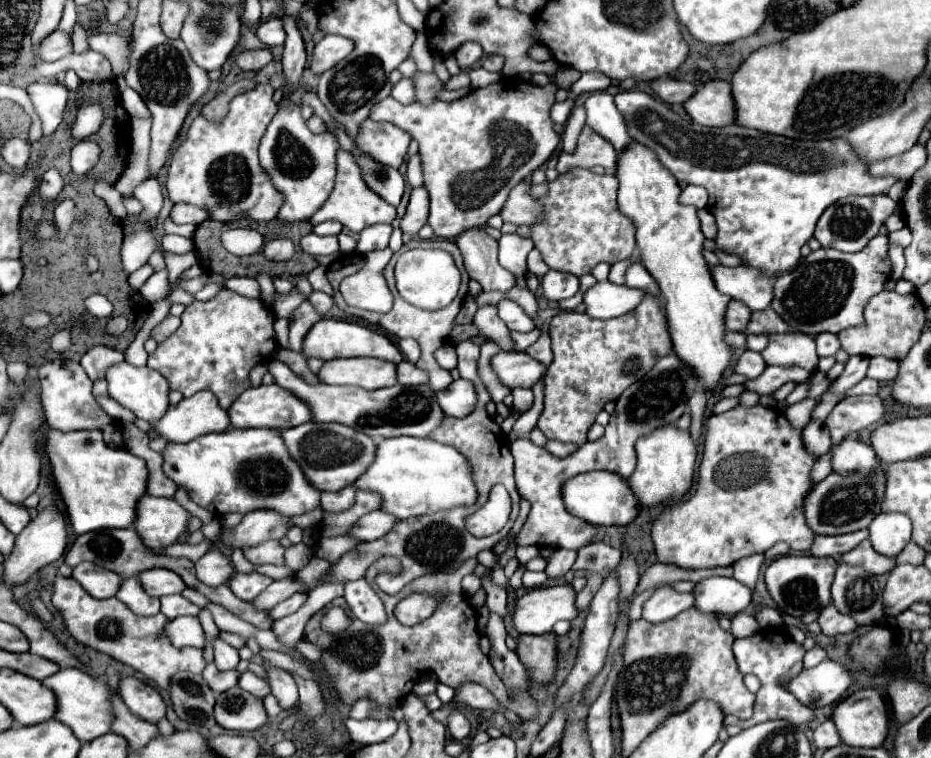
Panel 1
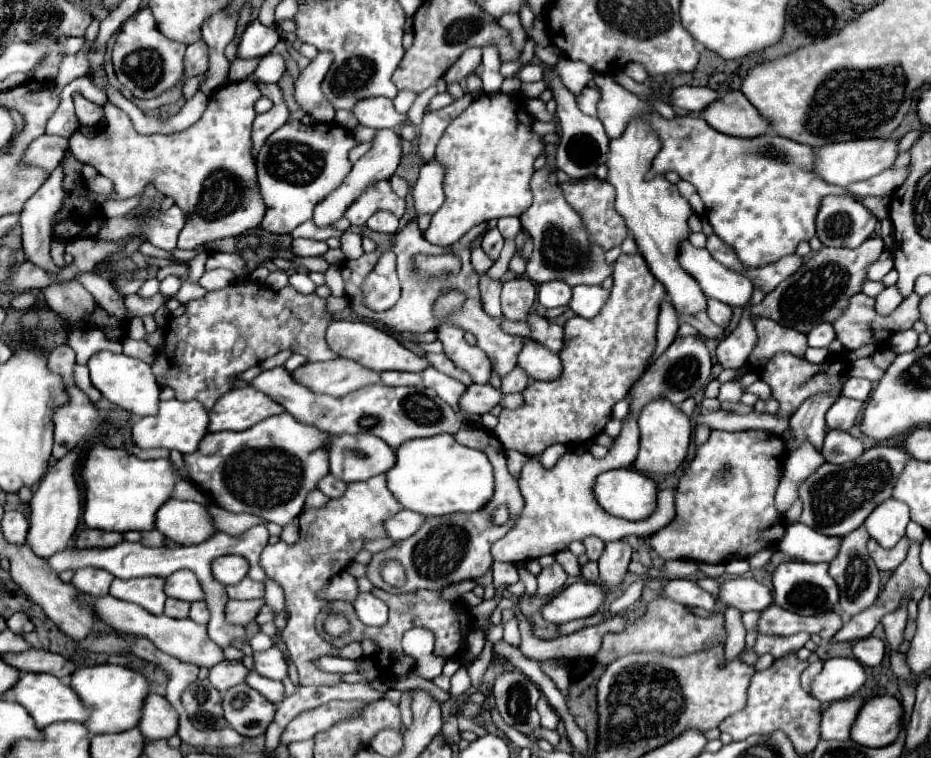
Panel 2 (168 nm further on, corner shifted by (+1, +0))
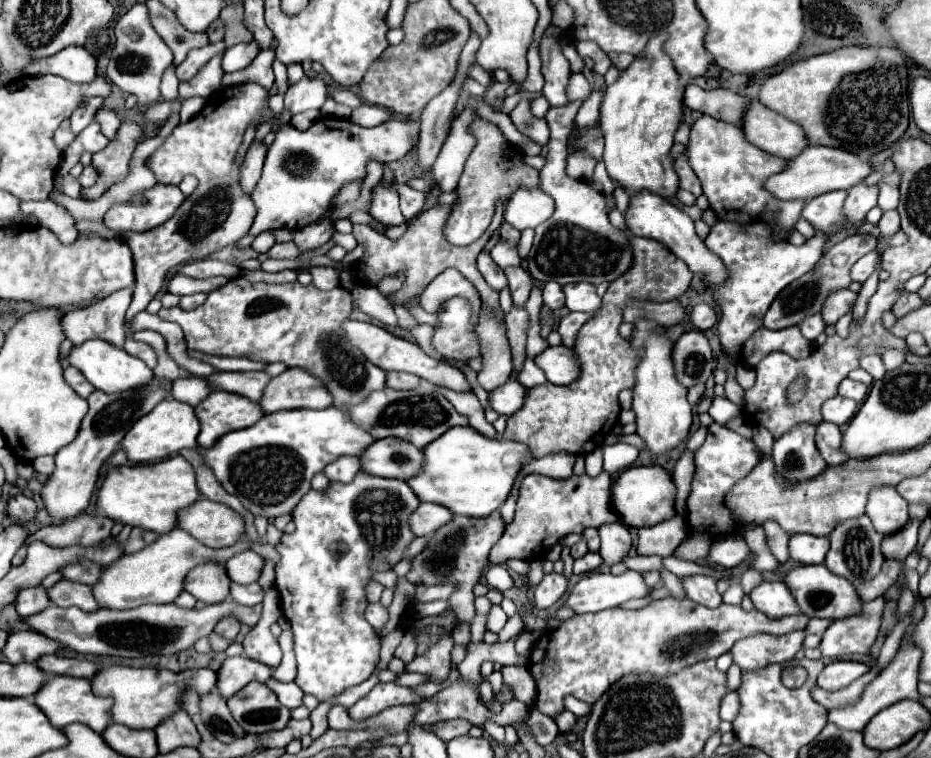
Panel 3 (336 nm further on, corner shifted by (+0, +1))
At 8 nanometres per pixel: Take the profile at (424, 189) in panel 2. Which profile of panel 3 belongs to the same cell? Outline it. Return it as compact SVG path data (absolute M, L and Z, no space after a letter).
M463 110L463 114L453 120L451 132L433 164L431 176L441 192L453 192L457 188L465 160L473 150L473 136L467 134L467 126L469 120L473 120L473 116L473 110Z

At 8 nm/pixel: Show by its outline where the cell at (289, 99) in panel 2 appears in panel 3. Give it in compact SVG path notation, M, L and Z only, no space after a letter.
M279 60L273 62L273 72L275 72L275 86L279 90L279 94L287 92L287 66Z

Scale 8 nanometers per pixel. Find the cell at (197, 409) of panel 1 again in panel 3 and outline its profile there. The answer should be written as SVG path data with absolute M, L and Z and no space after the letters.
M171 398L159 402L149 414L139 418L121 440L121 448L127 452L127 458L135 464L159 462L167 456L177 454L181 448L195 448L197 436L199 436L199 420L195 416L195 410L189 404Z

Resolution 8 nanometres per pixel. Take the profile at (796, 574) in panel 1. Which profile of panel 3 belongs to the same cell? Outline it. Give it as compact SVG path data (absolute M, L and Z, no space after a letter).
M825 564L797 566L797 568L793 568L793 570L787 572L785 584L793 592L795 602L799 604L801 612L805 616L809 616L809 618L837 620L837 618L851 616L853 612L861 612L861 606L863 606L863 602L859 600L855 588L849 586L849 580L845 580L845 578L829 572L829 568L825 568Z

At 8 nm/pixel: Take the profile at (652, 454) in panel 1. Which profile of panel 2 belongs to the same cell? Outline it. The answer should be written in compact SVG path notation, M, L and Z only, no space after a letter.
M650 401L640 411L640 453L634 467L640 473L672 473L680 467L688 453L692 425L690 419L680 411L680 407L668 401Z

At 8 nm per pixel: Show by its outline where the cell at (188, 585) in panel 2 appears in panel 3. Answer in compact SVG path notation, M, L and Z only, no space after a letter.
M199 564L187 578L183 588L203 604L217 604L229 598L229 576L221 564Z

